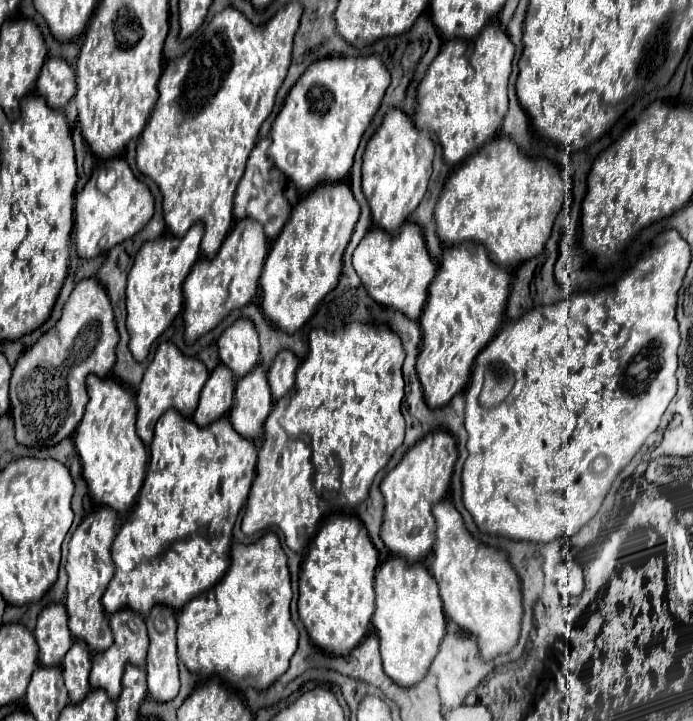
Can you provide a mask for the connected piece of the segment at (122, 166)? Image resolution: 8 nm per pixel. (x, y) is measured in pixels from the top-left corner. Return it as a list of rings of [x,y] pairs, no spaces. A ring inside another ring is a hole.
[[[124,159],[106,161],[106,167],[112,167],[118,175],[116,187],[110,193],[100,193],[96,189],[96,175],[92,175],[86,187],[76,195],[76,229],[74,229],[74,243],[80,257],[96,257],[100,253],[100,239],[106,237],[106,247],[114,247],[124,239],[136,235],[152,217],[154,213],[154,197],[150,189],[140,183],[134,173],[130,171]]]

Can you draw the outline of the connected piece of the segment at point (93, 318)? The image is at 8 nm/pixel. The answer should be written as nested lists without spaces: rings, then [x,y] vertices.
[[[94,277],[78,281],[62,311],[60,321],[48,333],[44,333],[30,349],[26,349],[14,365],[14,373],[10,379],[10,415],[14,419],[16,441],[22,445],[50,447],[70,437],[84,415],[86,375],[88,373],[100,377],[110,375],[116,361],[116,343],[118,343],[118,331],[116,331],[116,321],[106,289]]]

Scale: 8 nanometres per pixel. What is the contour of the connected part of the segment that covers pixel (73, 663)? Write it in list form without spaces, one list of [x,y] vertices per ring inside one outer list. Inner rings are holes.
[[[74,641],[70,651],[64,657],[64,679],[66,679],[66,689],[70,693],[72,703],[80,703],[84,695],[90,691],[90,649],[84,641]]]

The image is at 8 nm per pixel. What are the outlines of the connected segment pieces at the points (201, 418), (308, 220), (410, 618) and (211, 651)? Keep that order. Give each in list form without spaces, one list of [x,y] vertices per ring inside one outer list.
[[[218,365],[210,373],[206,385],[202,387],[198,409],[194,413],[196,425],[206,427],[208,423],[226,415],[232,405],[232,399],[234,399],[234,375],[228,367]]]
[[[320,183],[316,185],[304,199],[298,201],[298,205],[292,209],[288,223],[282,227],[278,239],[274,241],[270,255],[264,263],[260,287],[262,287],[262,309],[264,315],[282,331],[296,333],[316,311],[316,305],[336,287],[340,271],[342,271],[342,255],[350,241],[350,235],[354,231],[356,219],[360,215],[360,207],[348,187],[348,183]]]
[[[392,557],[378,567],[374,589],[376,611],[372,617],[372,625],[380,639],[384,673],[394,683],[410,687],[426,675],[446,633],[446,617],[436,581],[422,563],[408,563],[402,557]]]
[[[270,533],[254,545],[234,543],[230,547],[230,565],[226,575],[212,587],[212,593],[196,597],[182,609],[182,613],[178,613],[176,637],[180,659],[192,673],[202,677],[214,675],[220,677],[226,685],[242,689],[268,689],[278,677],[286,673],[288,661],[298,645],[298,633],[290,621],[290,601],[290,571],[278,537]]]

